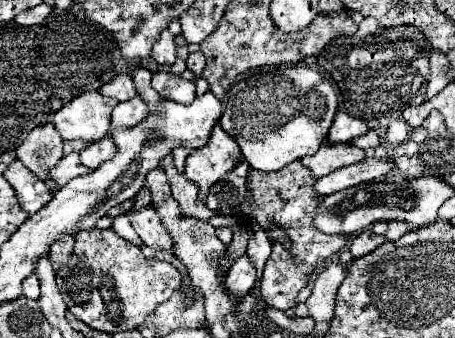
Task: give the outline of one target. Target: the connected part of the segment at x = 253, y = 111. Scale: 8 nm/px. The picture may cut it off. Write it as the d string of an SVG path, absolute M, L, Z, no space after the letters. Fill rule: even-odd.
M288 67L256 73L232 87L220 125L240 145L252 169L278 171L288 163L314 155L328 135L338 99L328 79L310 67Z

